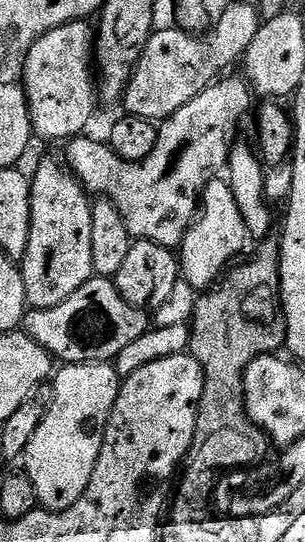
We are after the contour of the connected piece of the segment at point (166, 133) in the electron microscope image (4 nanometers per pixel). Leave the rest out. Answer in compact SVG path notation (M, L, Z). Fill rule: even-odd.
M223 76L209 85L192 103L184 103L176 115L157 126L158 138L156 147L152 147L152 155L143 161L121 161L112 152L109 144L93 141L90 135L73 138L65 146L66 161L69 172L73 174L79 185L87 194L97 195L110 201L122 217L124 227L130 232L131 238L139 241L151 241L166 249L177 250L185 239L186 233L194 224L200 209L200 198L211 180L227 168L230 159L230 146L234 132L242 121L242 116L250 109L250 89L238 77Z

